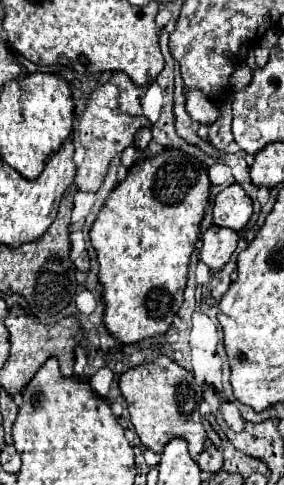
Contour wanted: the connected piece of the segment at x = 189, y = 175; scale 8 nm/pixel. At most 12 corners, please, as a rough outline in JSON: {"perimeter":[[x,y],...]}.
{"perimeter":[[164,151],[108,195],[90,241],[104,325],[164,335],[208,171]]}

